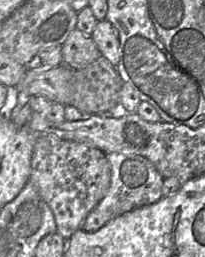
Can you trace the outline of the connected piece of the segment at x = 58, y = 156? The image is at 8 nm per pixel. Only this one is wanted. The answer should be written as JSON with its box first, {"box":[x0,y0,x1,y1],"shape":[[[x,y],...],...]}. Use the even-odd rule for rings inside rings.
{"box":[29,134,111,238],"shape":[[[40,134],[36,138],[29,183],[32,183],[40,197],[47,203],[54,214],[57,230],[63,238],[69,238],[82,226],[88,214],[98,205],[108,191],[111,181],[111,167],[106,154],[96,147],[85,143],[59,138],[55,134]]]}

